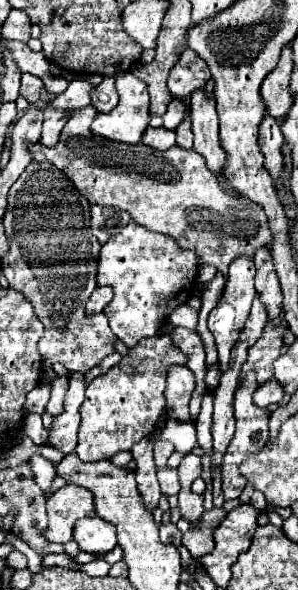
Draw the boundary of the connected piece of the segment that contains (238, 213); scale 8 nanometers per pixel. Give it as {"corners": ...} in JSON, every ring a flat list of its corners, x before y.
{"corners":[[92,104,82,110,72,110,60,142,54,148,40,144,30,146,32,158,60,168,90,204,126,210,136,224,172,236,178,246,194,250,202,262,216,266,224,276,234,258,244,254,254,256,260,246,272,242,262,206,242,196,226,194,206,168,204,158,194,150,180,146,154,150,146,144,126,146,122,142,106,142,106,138,94,138,94,134,90,134,94,118,96,110]]}

